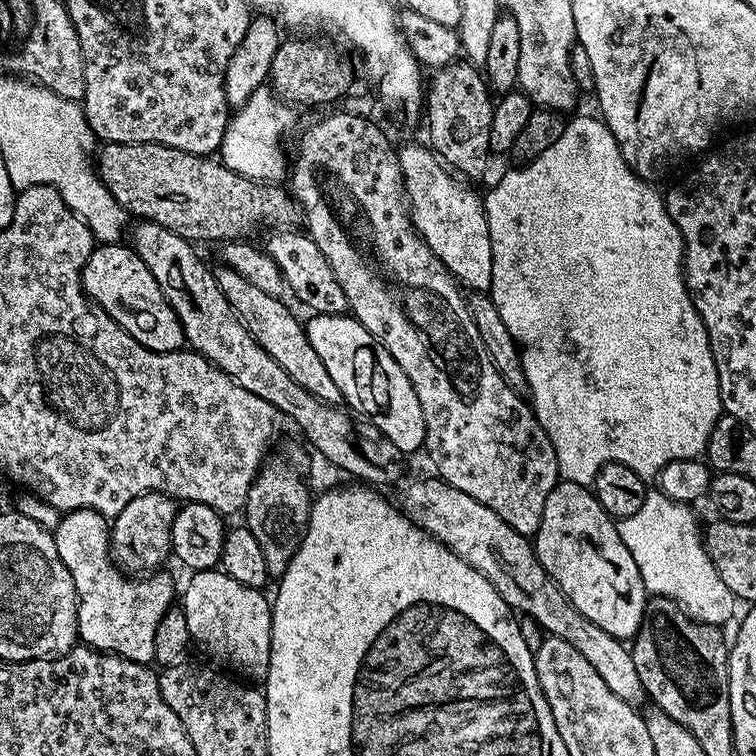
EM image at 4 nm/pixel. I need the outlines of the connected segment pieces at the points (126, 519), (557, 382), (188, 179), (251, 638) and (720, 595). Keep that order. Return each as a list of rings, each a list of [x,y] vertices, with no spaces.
[[[147,492],[131,499],[111,521],[109,551],[117,567],[128,574],[146,574],[159,569],[172,547],[173,522],[177,503],[163,492]]]
[[[603,122],[588,124],[584,132],[565,130],[562,138],[538,158],[516,166],[509,176],[504,176],[483,197],[484,213],[490,226],[492,243],[492,301],[506,322],[506,330],[520,345],[520,357],[530,393],[530,407],[536,413],[542,430],[550,438],[556,455],[556,465],[561,477],[575,484],[591,486],[598,470],[610,462],[622,462],[639,476],[655,477],[670,462],[701,455],[708,447],[710,430],[722,415],[718,370],[710,350],[706,326],[696,313],[694,302],[684,281],[684,239],[676,221],[670,218],[664,196],[652,189],[649,181],[641,180],[626,162],[614,134]]]
[[[104,142],[95,153],[94,167],[106,190],[110,190],[110,194],[123,206],[129,217],[162,226],[189,242],[244,240],[252,238],[259,224],[265,224],[268,230],[284,230],[295,225],[292,223],[295,220],[297,223],[302,216],[300,205],[292,199],[287,187],[276,182],[251,180],[230,170],[219,159],[186,154],[186,150],[174,150],[170,146]]]
[[[222,570],[192,572],[189,577],[188,585],[182,588],[182,607],[186,626],[190,626],[192,644],[200,647],[209,661],[217,660],[212,662],[221,669],[248,682],[263,681],[268,674],[272,645],[269,597],[264,597],[265,593],[259,588],[242,586],[242,582],[230,578]]]
[[[656,490],[651,493],[650,499],[644,503],[643,514],[639,516],[631,516],[625,520],[617,520],[616,529],[622,538],[622,542],[626,542],[626,550],[630,550],[630,554],[634,554],[634,563],[638,566],[638,570],[642,574],[642,582],[644,583],[645,592],[651,594],[652,596],[665,596],[666,598],[670,598],[673,602],[675,602],[675,604],[679,604],[693,620],[699,620],[702,624],[715,624],[717,626],[727,625],[727,620],[735,614],[736,607],[738,607],[736,595],[732,593],[730,586],[726,586],[726,582],[722,582],[722,578],[718,574],[718,570],[714,566],[712,557],[706,547],[706,540],[702,535],[702,528],[700,532],[699,522],[692,516],[684,516],[684,510],[686,510],[686,508],[683,503],[671,500],[670,497],[666,497],[661,491]]]

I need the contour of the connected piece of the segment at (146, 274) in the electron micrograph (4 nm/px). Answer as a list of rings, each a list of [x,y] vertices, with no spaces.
[[[123,243],[93,247],[80,274],[80,283],[84,286],[84,295],[92,303],[99,304],[103,312],[110,314],[110,318],[114,318],[114,322],[118,322],[118,326],[130,334],[130,338],[151,352],[178,352],[185,347],[180,319],[174,314],[170,302],[166,302],[146,262],[142,262],[142,258],[138,258],[131,247]]]

